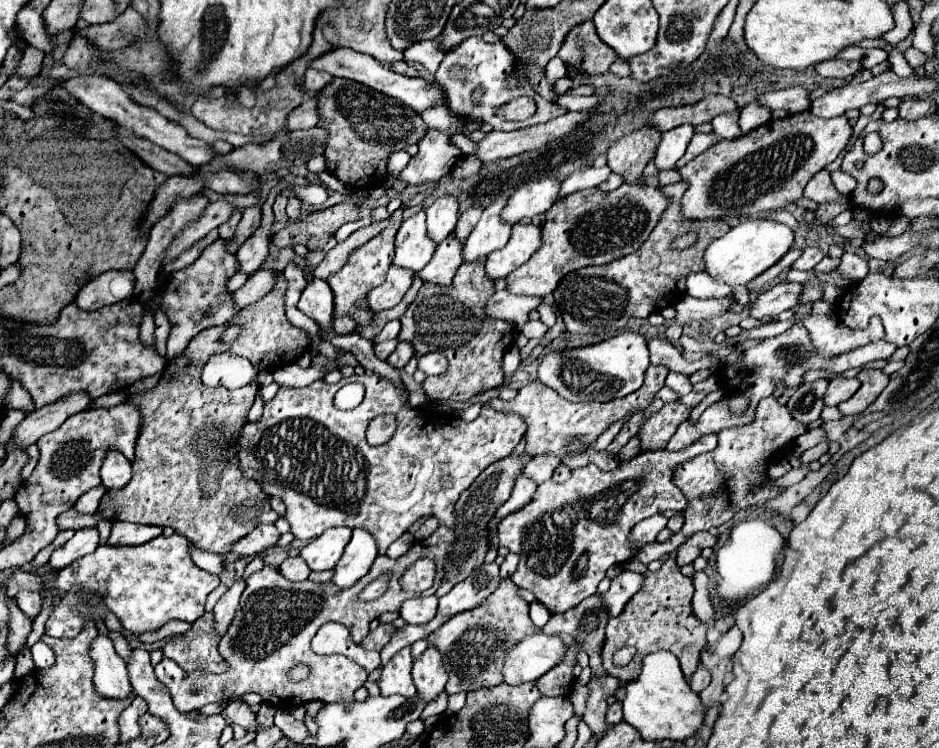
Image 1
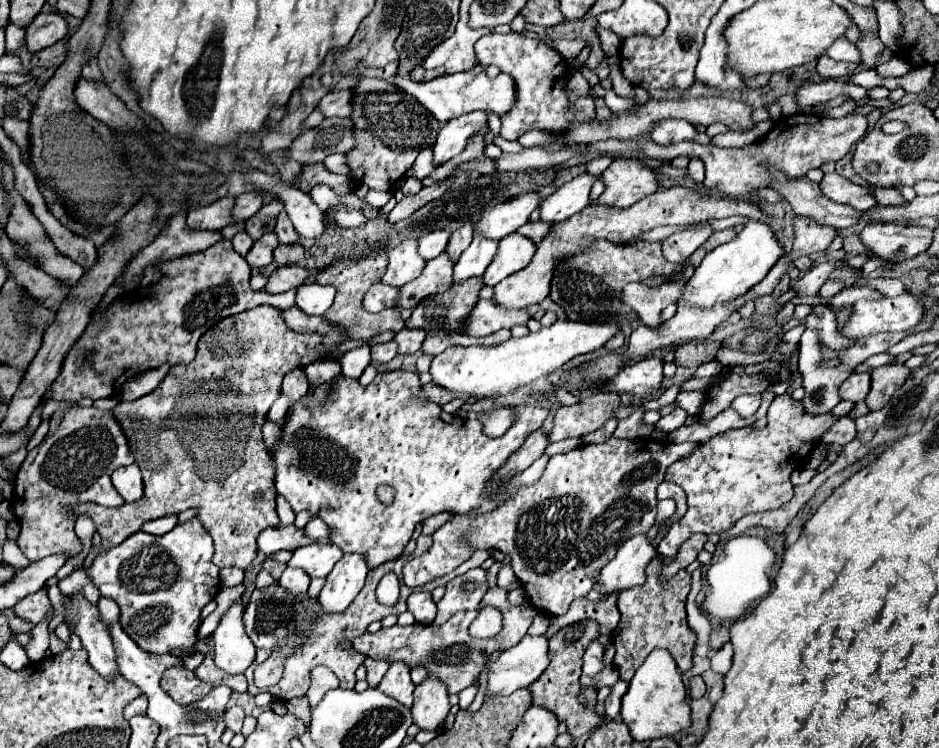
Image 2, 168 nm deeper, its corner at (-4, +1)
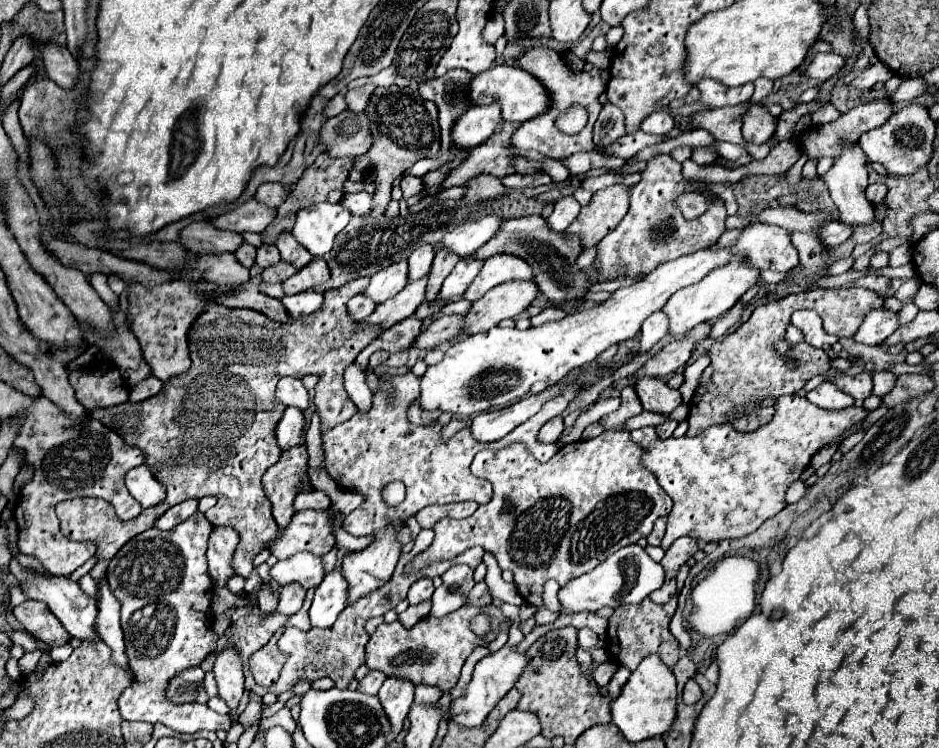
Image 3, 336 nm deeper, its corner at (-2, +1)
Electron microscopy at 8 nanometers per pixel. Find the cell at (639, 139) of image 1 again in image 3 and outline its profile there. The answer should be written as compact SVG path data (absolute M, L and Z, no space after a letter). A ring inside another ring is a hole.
M610 185L592 195L592 201L582 207L580 215L566 229L566 233L578 233L582 239L582 247L594 247L604 239L610 231L618 227L618 223L628 213L630 203L630 187L628 185Z

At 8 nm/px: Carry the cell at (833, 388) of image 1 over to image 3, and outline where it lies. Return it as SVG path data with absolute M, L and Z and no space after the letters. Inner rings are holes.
M858 373L858 375L844 375L834 379L836 387L856 401L864 401L866 397L872 395L872 377L868 373Z

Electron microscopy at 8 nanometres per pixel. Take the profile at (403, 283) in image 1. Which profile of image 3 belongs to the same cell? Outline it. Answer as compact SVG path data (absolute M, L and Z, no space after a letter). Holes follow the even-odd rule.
M362 293L348 301L348 311L354 321L364 321L368 315L372 315L374 309L376 309L376 303L372 303L372 299L368 299Z

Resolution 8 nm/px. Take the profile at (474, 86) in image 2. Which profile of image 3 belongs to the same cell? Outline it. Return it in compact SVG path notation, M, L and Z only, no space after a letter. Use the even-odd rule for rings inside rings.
M496 65L496 67L490 67L488 71L482 71L480 75L472 77L472 83L468 85L468 103L472 107L498 105L504 121L522 123L522 121L534 119L546 111L548 95L546 95L544 85L540 85L540 81L536 81L530 73L526 73L518 67L510 67L510 65Z

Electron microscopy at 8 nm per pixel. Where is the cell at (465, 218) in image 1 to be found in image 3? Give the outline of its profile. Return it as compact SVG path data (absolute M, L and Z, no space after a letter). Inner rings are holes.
M436 251L432 269L430 269L430 279L428 279L428 297L426 301L434 301L444 279L448 277L448 273L454 269L454 265L458 263L458 255L452 255L452 251Z

